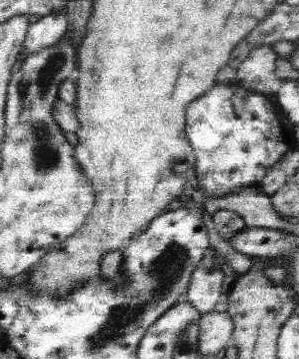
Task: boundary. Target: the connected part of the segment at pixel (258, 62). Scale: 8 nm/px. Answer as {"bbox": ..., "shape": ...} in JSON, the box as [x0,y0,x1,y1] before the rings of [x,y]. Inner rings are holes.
{"bbox":[237,45,280,95],"shape":[[[269,45],[253,48],[249,56],[237,67],[237,84],[259,94],[272,95],[279,90],[280,80],[274,76],[278,55]]]}

